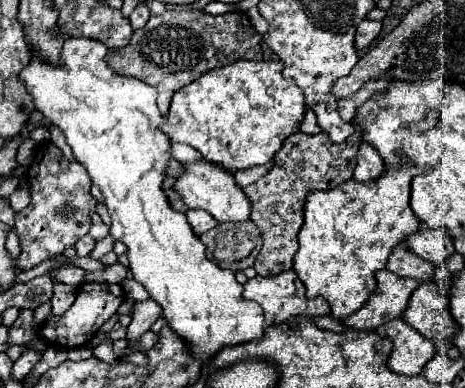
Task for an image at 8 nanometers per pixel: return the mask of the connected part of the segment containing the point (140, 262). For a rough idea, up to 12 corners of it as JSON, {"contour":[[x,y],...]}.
{"contour":[[105,44],[21,72],[99,184],[133,278],[207,366],[263,308],[161,190],[157,90]]}

